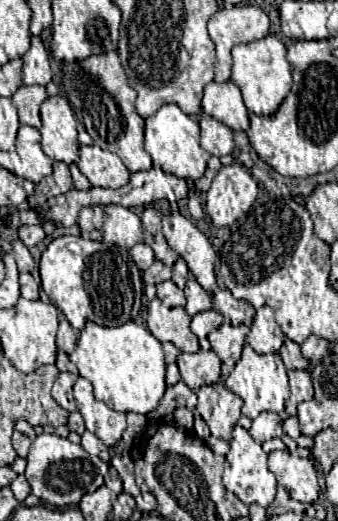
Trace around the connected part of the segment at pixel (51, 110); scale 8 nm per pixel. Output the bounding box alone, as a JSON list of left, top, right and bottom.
[40,96,78,164]

